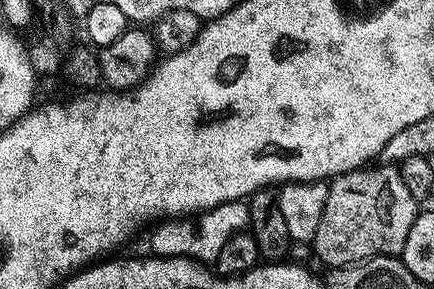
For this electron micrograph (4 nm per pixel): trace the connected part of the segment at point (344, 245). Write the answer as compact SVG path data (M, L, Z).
M375 164L370 168L338 174L329 182L327 204L323 204L323 217L319 220L319 232L315 232L311 249L329 268L354 266L356 262L366 262L369 258L396 258L406 253L411 224L415 224L418 213L418 199L407 192L407 184L403 184L403 176L396 165Z

